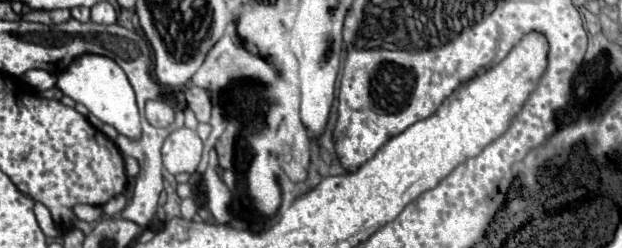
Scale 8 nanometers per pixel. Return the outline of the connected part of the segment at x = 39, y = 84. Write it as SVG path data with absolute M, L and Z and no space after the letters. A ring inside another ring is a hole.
M30 71L26 79L28 79L28 85L34 87L36 91L44 91L44 89L54 87L54 77L46 71Z

